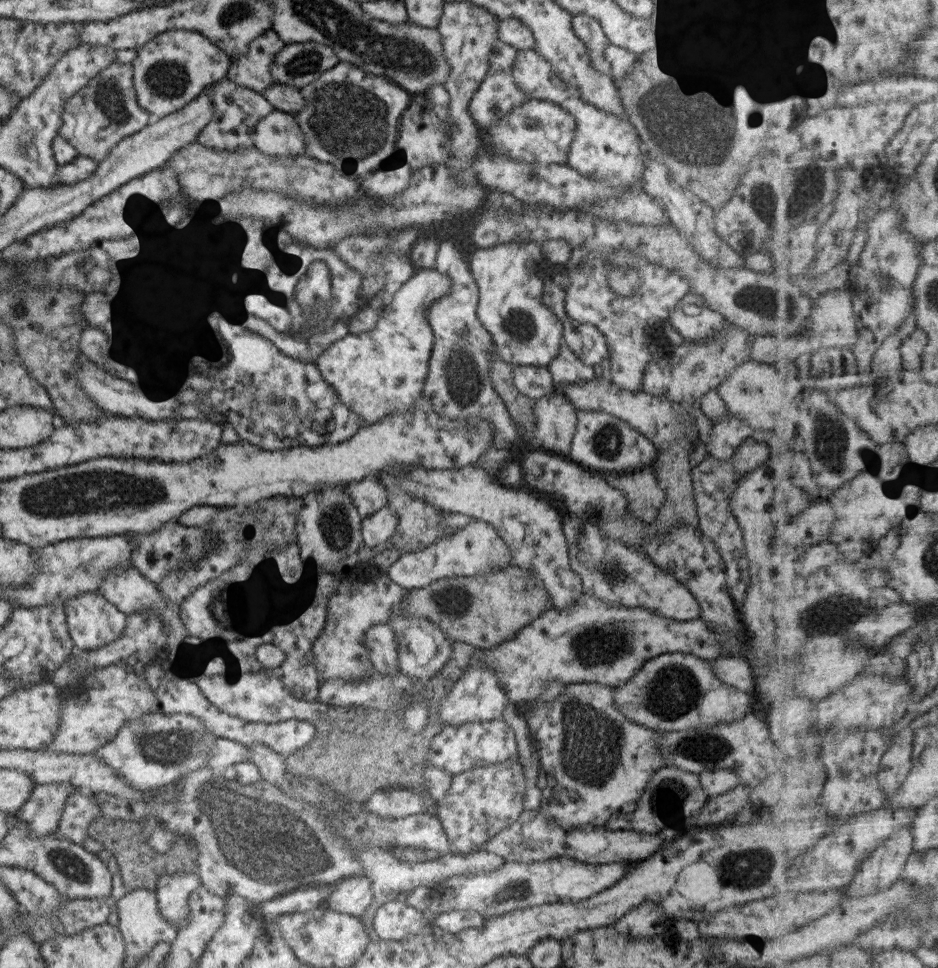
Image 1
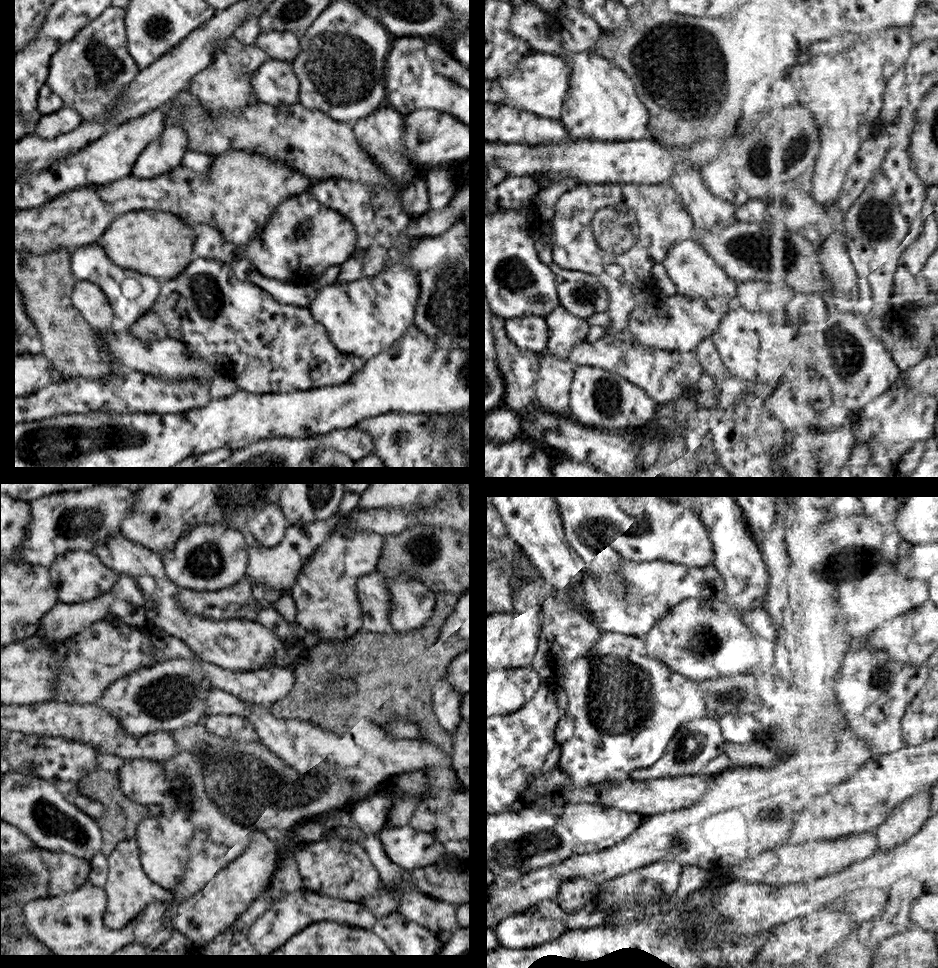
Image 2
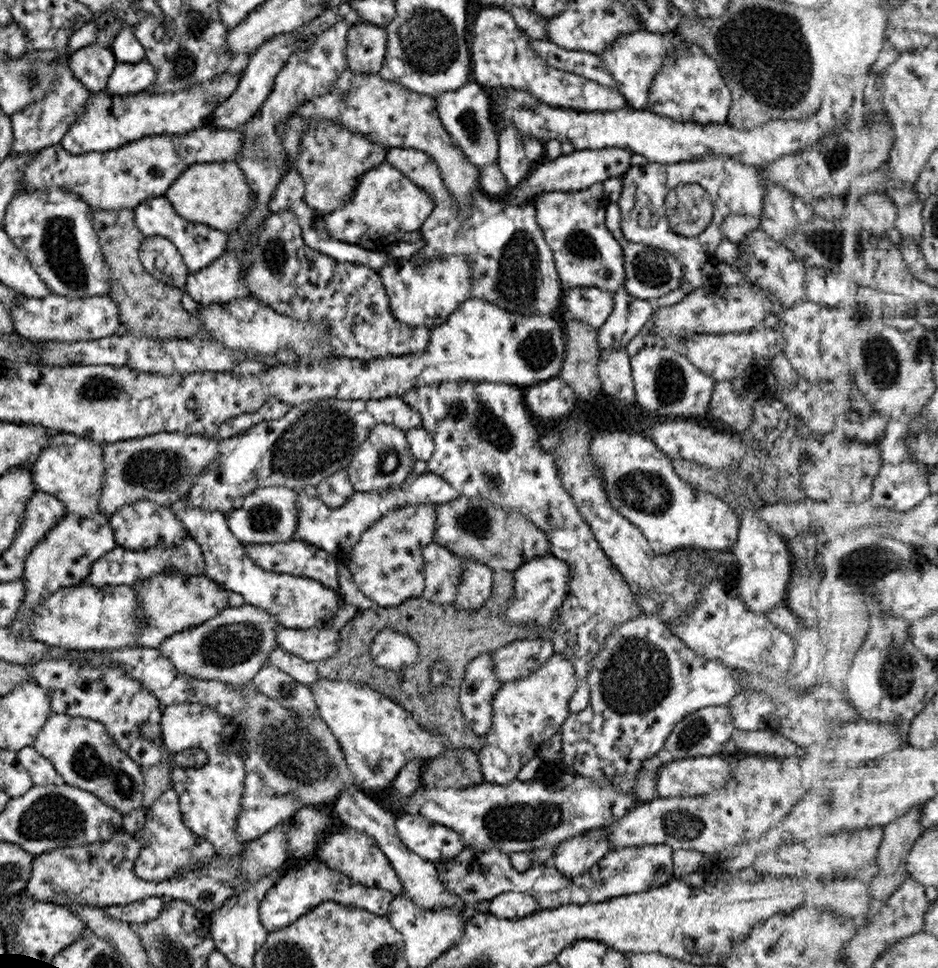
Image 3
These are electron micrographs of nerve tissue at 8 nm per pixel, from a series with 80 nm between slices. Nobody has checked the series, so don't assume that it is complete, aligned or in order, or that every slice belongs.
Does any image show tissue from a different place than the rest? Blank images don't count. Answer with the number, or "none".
none

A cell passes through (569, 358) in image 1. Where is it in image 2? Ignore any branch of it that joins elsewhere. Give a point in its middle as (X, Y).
(565, 332)

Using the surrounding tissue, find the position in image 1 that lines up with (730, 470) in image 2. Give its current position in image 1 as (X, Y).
(708, 544)

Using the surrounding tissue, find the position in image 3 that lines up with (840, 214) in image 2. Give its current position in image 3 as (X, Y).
(915, 211)

